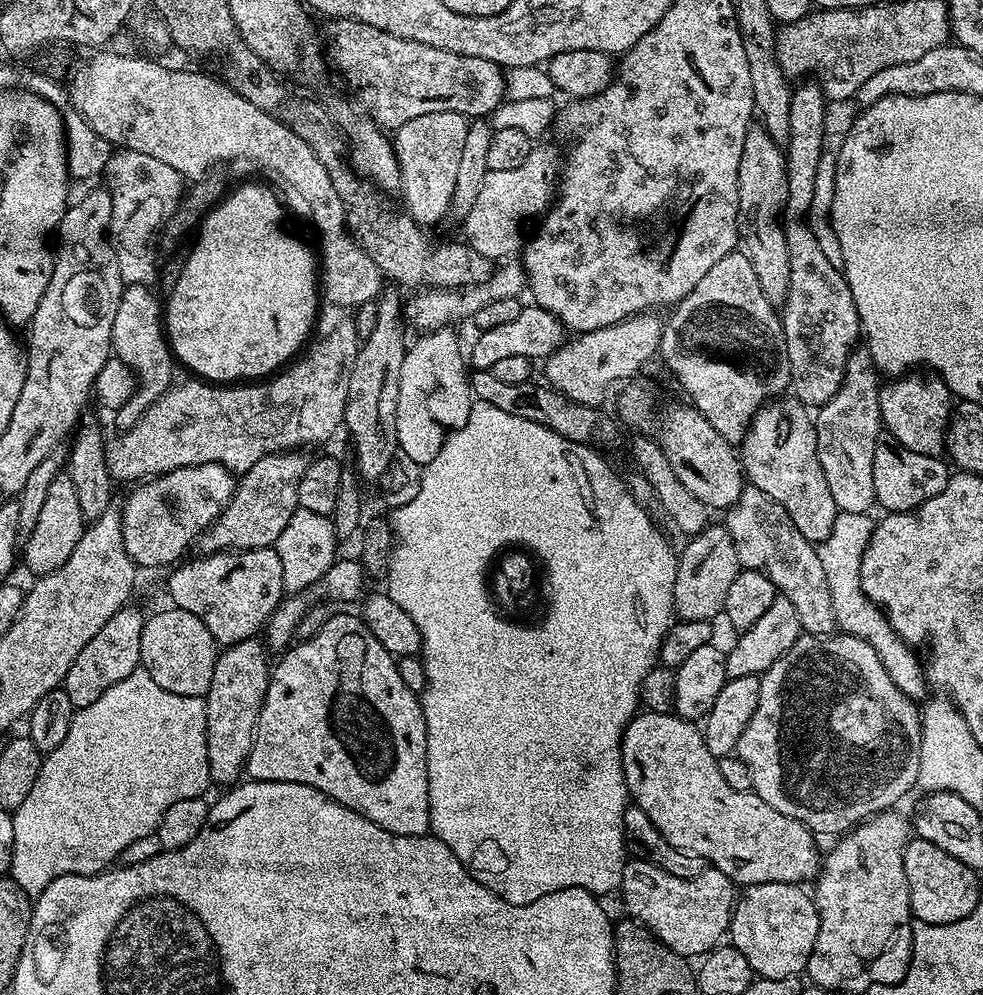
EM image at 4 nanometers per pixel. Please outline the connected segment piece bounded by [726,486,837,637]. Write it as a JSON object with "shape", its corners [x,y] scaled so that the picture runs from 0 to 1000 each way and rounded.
{"shape":[[[758,488],[751,505],[740,512],[739,530],[743,541],[747,541],[747,553],[751,553],[754,572],[762,571],[768,575],[779,577],[783,585],[787,585],[792,598],[804,601],[812,613],[812,625],[815,632],[823,639],[845,639],[851,634],[850,622],[848,621],[848,609],[844,605],[844,588],[840,586],[840,577],[836,573],[836,561],[831,548],[821,543],[817,537],[804,525],[800,513],[791,504],[783,501],[781,496],[775,496],[775,492],[764,488]]]}

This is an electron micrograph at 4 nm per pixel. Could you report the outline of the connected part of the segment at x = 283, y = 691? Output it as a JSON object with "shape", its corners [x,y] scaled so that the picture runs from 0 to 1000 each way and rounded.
{"shape":[[[346,613],[346,616],[335,618],[329,629],[319,638],[298,646],[280,664],[273,681],[273,692],[261,720],[260,732],[257,735],[257,746],[254,750],[250,780],[252,784],[278,784],[279,786],[295,786],[310,788],[328,798],[332,798],[340,806],[368,818],[368,822],[376,822],[389,834],[402,840],[434,840],[439,827],[437,826],[437,794],[435,793],[435,763],[433,762],[433,726],[431,715],[427,709],[427,699],[409,685],[409,677],[405,677],[405,663],[398,655],[380,641],[380,637],[370,627],[365,618],[357,619],[357,614]]]}

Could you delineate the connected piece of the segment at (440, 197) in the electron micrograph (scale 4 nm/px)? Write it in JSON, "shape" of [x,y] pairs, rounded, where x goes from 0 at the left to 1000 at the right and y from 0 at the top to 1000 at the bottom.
{"shape":[[[447,113],[429,115],[429,119],[421,119],[413,123],[413,127],[402,130],[401,148],[407,172],[406,196],[411,197],[414,216],[428,227],[444,225],[456,216],[476,122],[477,118],[465,113]]]}

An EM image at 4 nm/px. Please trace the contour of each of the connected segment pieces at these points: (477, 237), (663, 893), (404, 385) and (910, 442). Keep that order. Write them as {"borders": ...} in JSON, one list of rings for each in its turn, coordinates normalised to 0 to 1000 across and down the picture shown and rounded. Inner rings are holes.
{"borders":[[[[546,144],[535,163],[531,163],[531,167],[523,171],[497,172],[490,179],[486,199],[478,207],[478,213],[470,223],[471,240],[479,249],[486,251],[486,255],[503,263],[520,258],[517,257],[520,253],[528,254],[535,237],[533,221],[544,222],[558,208],[567,181],[568,153],[566,157],[566,149],[562,145]]],[[[640,863],[633,874],[633,886],[629,893],[629,901],[635,904],[635,913],[640,922],[648,929],[654,929],[667,940],[673,948],[682,951],[691,961],[697,963],[715,962],[724,956],[738,944],[745,928],[745,915],[747,912],[747,889],[745,883],[723,870],[714,879],[699,884],[686,882],[686,878],[678,878],[669,870],[656,864]]],[[[449,328],[440,334],[424,337],[424,342],[414,347],[409,364],[409,380],[405,384],[403,444],[413,460],[421,460],[421,464],[428,468],[446,457],[458,435],[474,428],[474,420],[478,420],[482,405],[474,354],[468,351],[467,340],[458,331]]],[[[928,372],[902,385],[895,392],[895,425],[902,437],[922,448],[922,452],[930,452],[930,456],[956,458],[961,453],[960,435],[970,409],[970,399],[962,384],[943,373]]]]}

